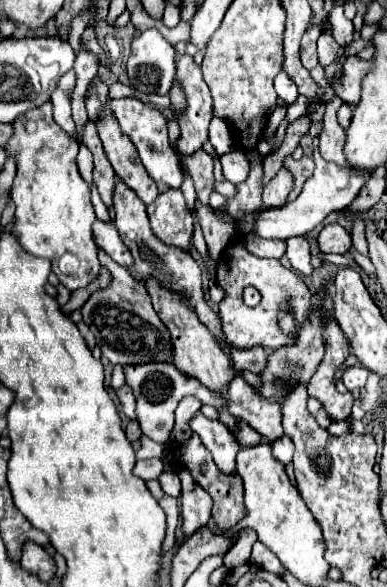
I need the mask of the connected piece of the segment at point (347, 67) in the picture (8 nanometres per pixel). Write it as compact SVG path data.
M346 56L344 60L344 70L340 78L340 86L336 88L336 96L342 98L344 102L356 106L360 100L360 88L362 88L362 78L370 70L368 60L360 60L356 56Z

